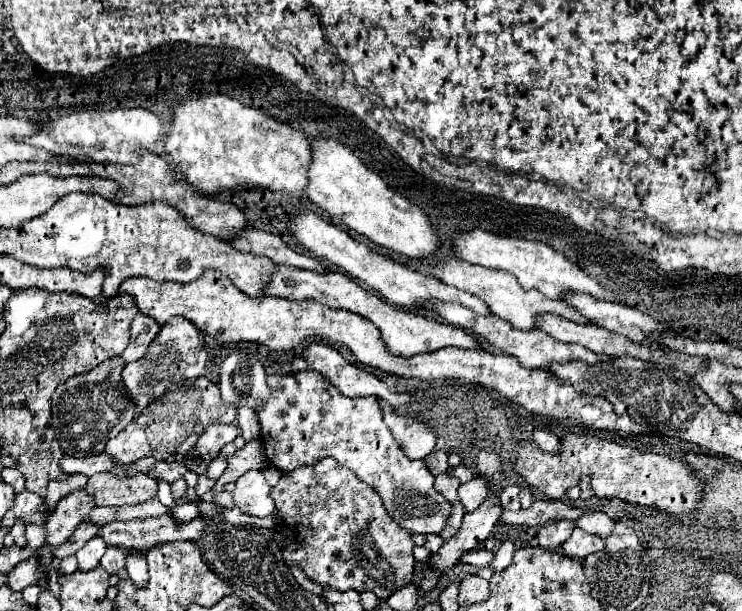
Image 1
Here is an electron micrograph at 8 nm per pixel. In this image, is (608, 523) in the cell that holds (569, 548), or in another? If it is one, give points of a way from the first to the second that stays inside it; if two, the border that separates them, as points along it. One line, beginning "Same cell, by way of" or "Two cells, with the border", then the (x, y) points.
Two cells, with the border (576, 527), (580, 528), (581, 530), (585, 530), (585, 532), (590, 532), (591, 534), (596, 534), (598, 537), (606, 539)

